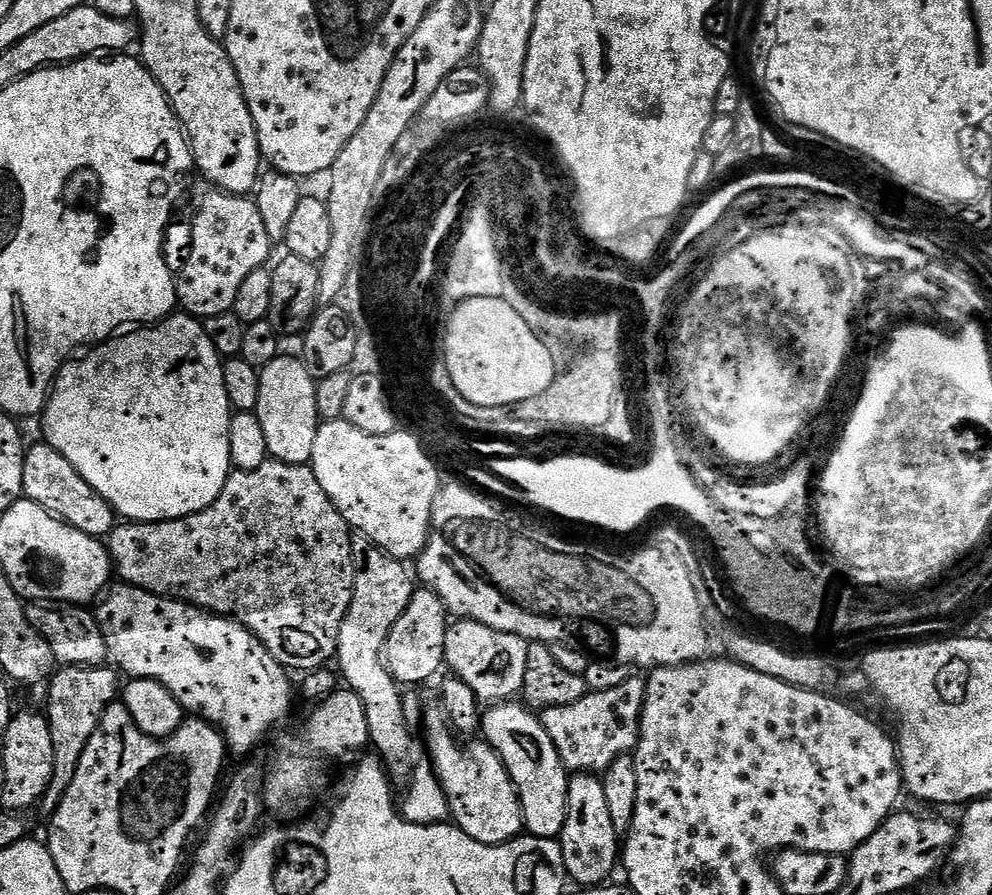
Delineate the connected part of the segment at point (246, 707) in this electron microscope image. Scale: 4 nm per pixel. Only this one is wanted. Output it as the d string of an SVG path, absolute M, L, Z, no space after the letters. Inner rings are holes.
M121 583L119 587L113 587L107 593L108 600L99 601L100 608L97 607L95 613L102 638L106 638L108 659L125 677L158 682L174 694L174 698L178 698L185 713L220 729L227 751L237 752L240 758L247 757L247 752L258 747L275 724L287 718L292 708L289 673L265 653L260 640L255 639L253 648L248 648L249 633L242 630L239 624L230 622L229 617L205 612L203 608L196 608L182 600L156 596L131 584Z

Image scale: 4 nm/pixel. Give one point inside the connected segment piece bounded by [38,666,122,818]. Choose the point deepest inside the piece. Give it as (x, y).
(77, 697)

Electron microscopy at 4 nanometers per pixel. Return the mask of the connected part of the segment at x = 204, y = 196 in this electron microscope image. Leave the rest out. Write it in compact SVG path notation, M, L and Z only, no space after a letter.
M200 182L192 196L192 249L174 276L179 307L197 318L231 312L242 282L269 263L272 248L274 241L266 234L255 199L231 196Z

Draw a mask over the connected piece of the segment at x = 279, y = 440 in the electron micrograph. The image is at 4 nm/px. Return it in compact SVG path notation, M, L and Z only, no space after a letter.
M287 354L277 356L274 362L270 362L264 368L259 369L259 373L258 406L255 414L258 422L262 422L262 430L266 434L269 457L287 464L308 464L312 459L316 429L321 423L318 406L314 402L316 381L312 379L312 376L306 370L303 359L296 357L295 360L294 357L287 356Z

